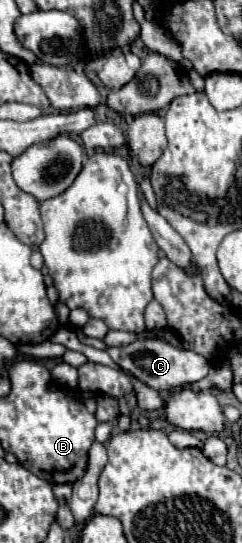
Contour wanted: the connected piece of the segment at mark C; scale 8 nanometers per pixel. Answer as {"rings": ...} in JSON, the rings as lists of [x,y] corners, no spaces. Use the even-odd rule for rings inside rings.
{"rings":[[[70,324],[68,328],[76,332],[76,336],[78,336],[78,340],[82,344],[106,350],[116,364],[120,364],[126,372],[130,372],[132,376],[136,376],[138,380],[142,380],[144,384],[148,384],[156,392],[172,392],[176,388],[184,388],[184,386],[192,384],[192,382],[196,382],[196,380],[202,380],[208,374],[208,370],[210,370],[210,362],[204,356],[200,356],[200,354],[196,354],[192,350],[176,348],[176,346],[164,342],[164,340],[136,340],[136,342],[132,342],[128,346],[118,346],[116,348],[116,346],[108,346],[100,338],[86,336],[74,324]]]}

